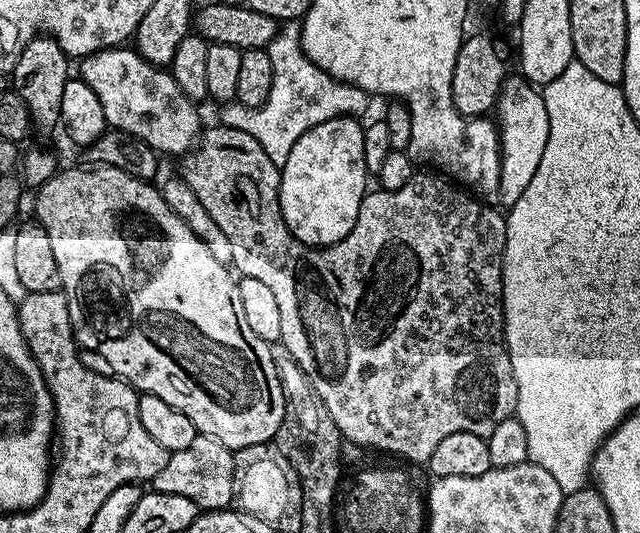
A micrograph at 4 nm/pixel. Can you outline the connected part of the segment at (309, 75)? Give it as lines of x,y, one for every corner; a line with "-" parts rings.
287,20
267,48
272,58
273,84
268,101
260,108
248,108
237,102
227,103
219,120
225,127
243,130
264,148
274,165
281,166
288,160
292,148
308,130
334,117
353,115
362,118
370,108
370,93
342,80
333,79
320,70
302,48
302,23

